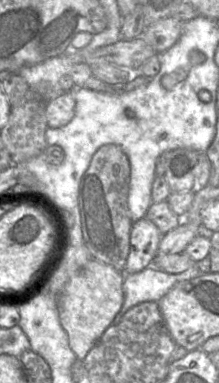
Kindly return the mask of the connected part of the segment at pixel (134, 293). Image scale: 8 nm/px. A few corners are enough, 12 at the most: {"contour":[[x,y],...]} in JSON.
{"contour":[[196,264],[178,274],[149,266],[126,273],[117,325],[132,307],[158,302],[175,284],[201,275]]}

